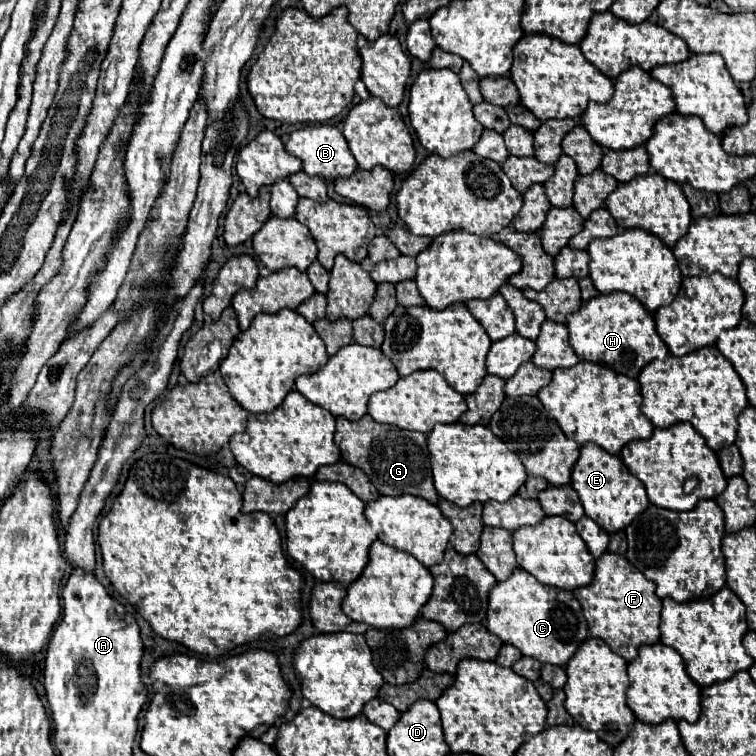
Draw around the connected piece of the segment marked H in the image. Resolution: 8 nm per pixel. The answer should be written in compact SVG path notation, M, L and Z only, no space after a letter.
M609 293L585 301L577 313L567 317L567 329L569 343L581 359L609 365L613 371L633 379L639 377L649 361L669 355L667 345L657 337L653 315L629 293Z

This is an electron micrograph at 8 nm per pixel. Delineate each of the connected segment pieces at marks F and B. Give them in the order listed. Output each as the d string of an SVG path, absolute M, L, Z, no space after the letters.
M605 553L599 557L591 585L573 591L573 595L577 601L581 601L591 637L603 639L611 651L621 655L625 661L633 661L641 645L659 643L661 599L655 595L653 581L645 579L641 571L633 569L623 555Z
M309 125L309 127L303 127L303 129L297 129L291 133L285 149L299 157L303 161L303 171L307 175L317 175L317 177L323 177L323 179L339 179L339 177L351 177L357 169L357 161L355 157L351 155L349 147L347 147L347 141L343 137L343 133L333 127L333 125Z

